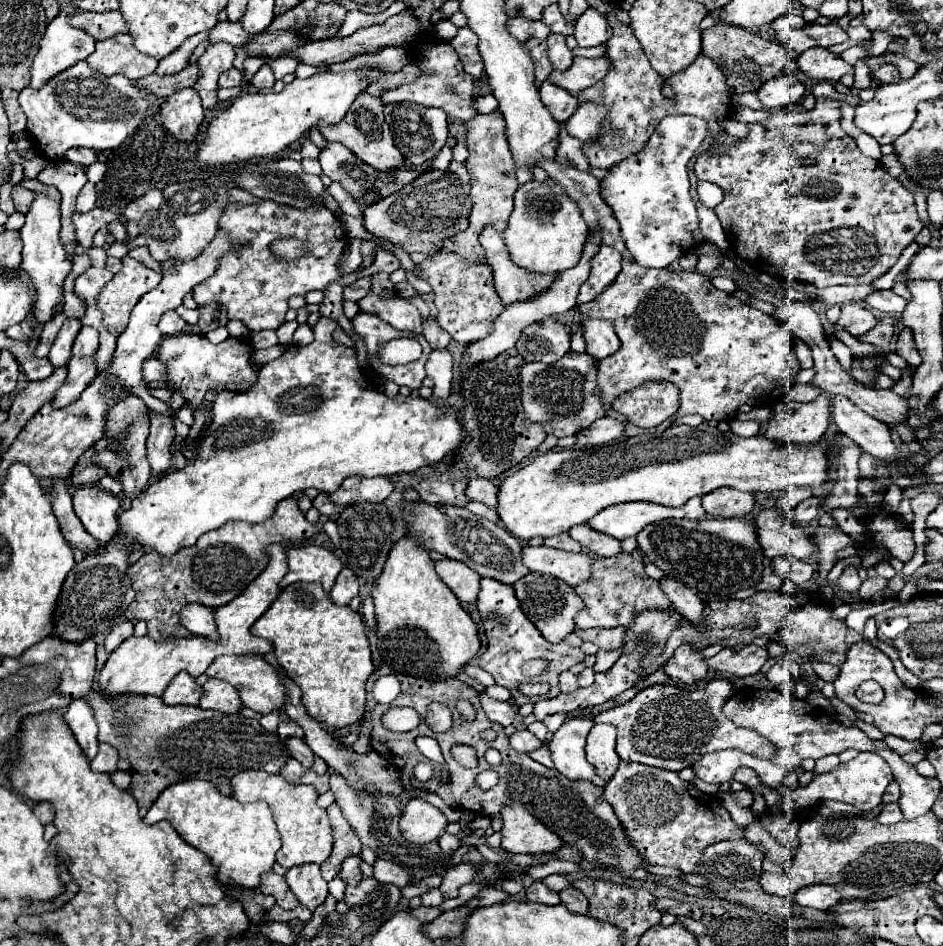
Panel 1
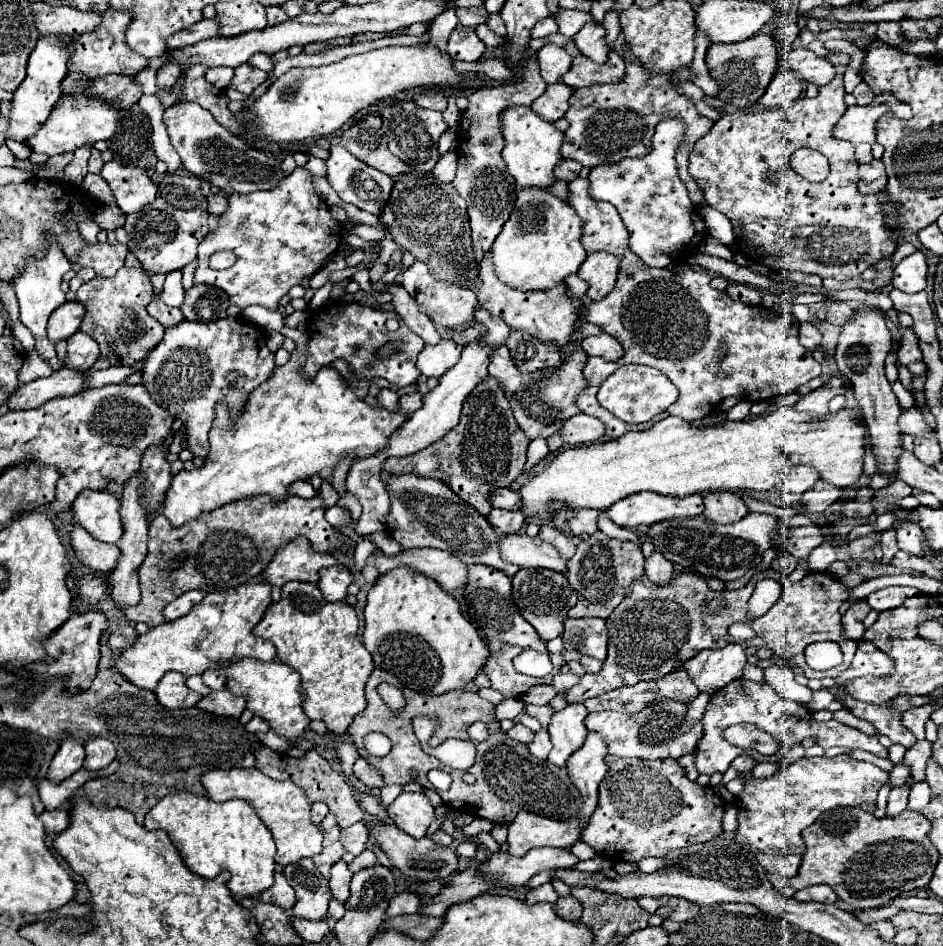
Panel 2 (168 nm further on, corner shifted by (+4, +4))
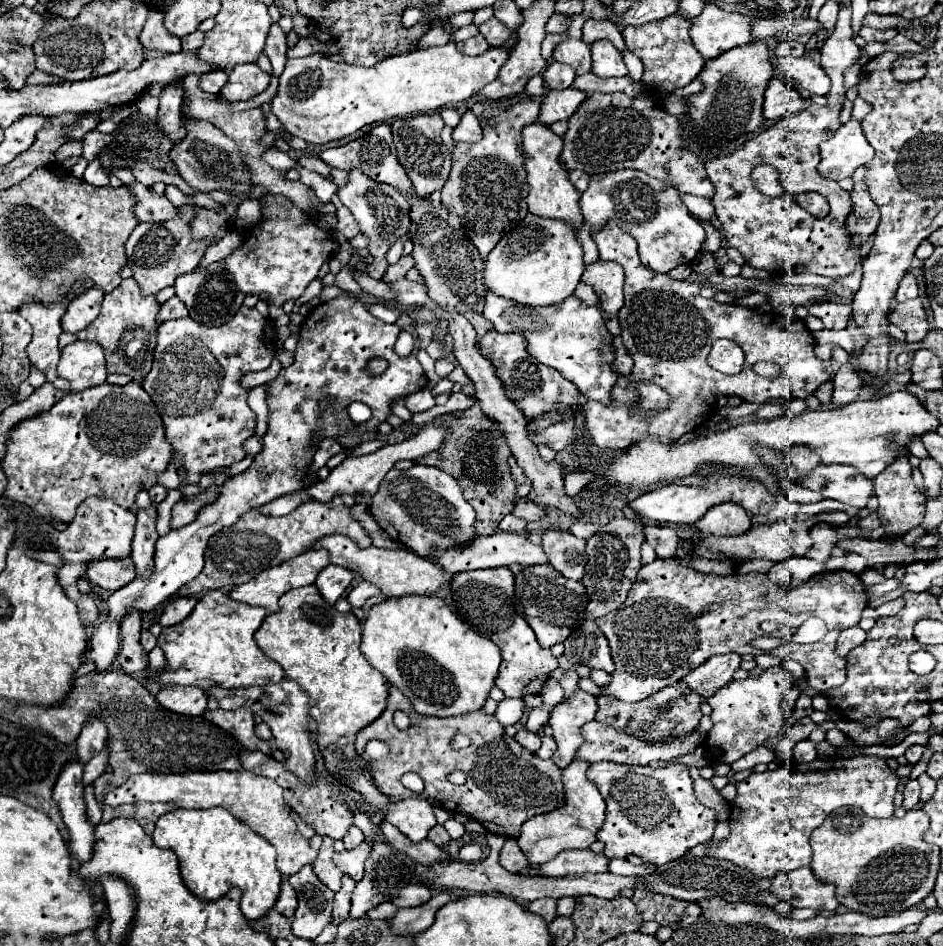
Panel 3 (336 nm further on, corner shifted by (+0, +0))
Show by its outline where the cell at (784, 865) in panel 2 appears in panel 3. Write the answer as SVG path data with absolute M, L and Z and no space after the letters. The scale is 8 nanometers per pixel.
M809 866L776 874L770 885L770 893L774 893L778 899L781 897L782 900L788 901L792 907L812 907L830 911L838 907L836 887L818 881Z

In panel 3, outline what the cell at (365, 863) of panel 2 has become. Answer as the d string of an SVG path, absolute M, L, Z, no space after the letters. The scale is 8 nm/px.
M364 841L354 849L344 849L340 853L334 853L332 861L344 875L352 877L354 881L360 881L364 875L364 861L368 853L370 853L370 845Z

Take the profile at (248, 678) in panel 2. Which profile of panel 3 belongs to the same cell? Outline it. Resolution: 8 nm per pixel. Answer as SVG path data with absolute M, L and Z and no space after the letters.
M282 679L274 685L262 685L262 687L246 687L246 689L224 689L224 687L210 687L208 695L216 697L218 705L226 711L234 711L238 707L252 709L254 715L260 715L262 721L272 729L276 747L284 753L284 767L294 773L300 781L306 781L306 785L314 785L316 771L314 771L314 749L310 733L306 731L306 723L310 719L310 699L308 695L290 679Z

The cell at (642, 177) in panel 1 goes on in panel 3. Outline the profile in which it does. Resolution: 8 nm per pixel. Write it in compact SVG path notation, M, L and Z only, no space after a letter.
M620 169L592 175L578 205L590 233L602 229L608 219L618 221L618 227L636 239L642 263L656 273L668 273L678 265L692 263L706 239L700 221L680 201L680 193L670 183L652 179L642 171Z

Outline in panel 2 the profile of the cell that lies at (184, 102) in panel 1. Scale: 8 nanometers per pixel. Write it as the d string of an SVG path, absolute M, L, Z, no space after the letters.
M178 101L164 111L164 125L170 135L170 143L182 159L182 165L196 177L206 177L216 183L226 195L250 193L250 191L270 191L274 189L286 173L276 157L254 149L226 131L214 121L214 117L194 101Z

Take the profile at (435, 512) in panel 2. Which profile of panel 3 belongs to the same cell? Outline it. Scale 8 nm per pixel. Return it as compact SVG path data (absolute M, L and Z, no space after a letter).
M412 465L410 469L390 469L370 503L370 513L382 531L422 557L432 557L434 549L462 547L476 537L472 527L474 509L462 497L454 477L436 467Z

